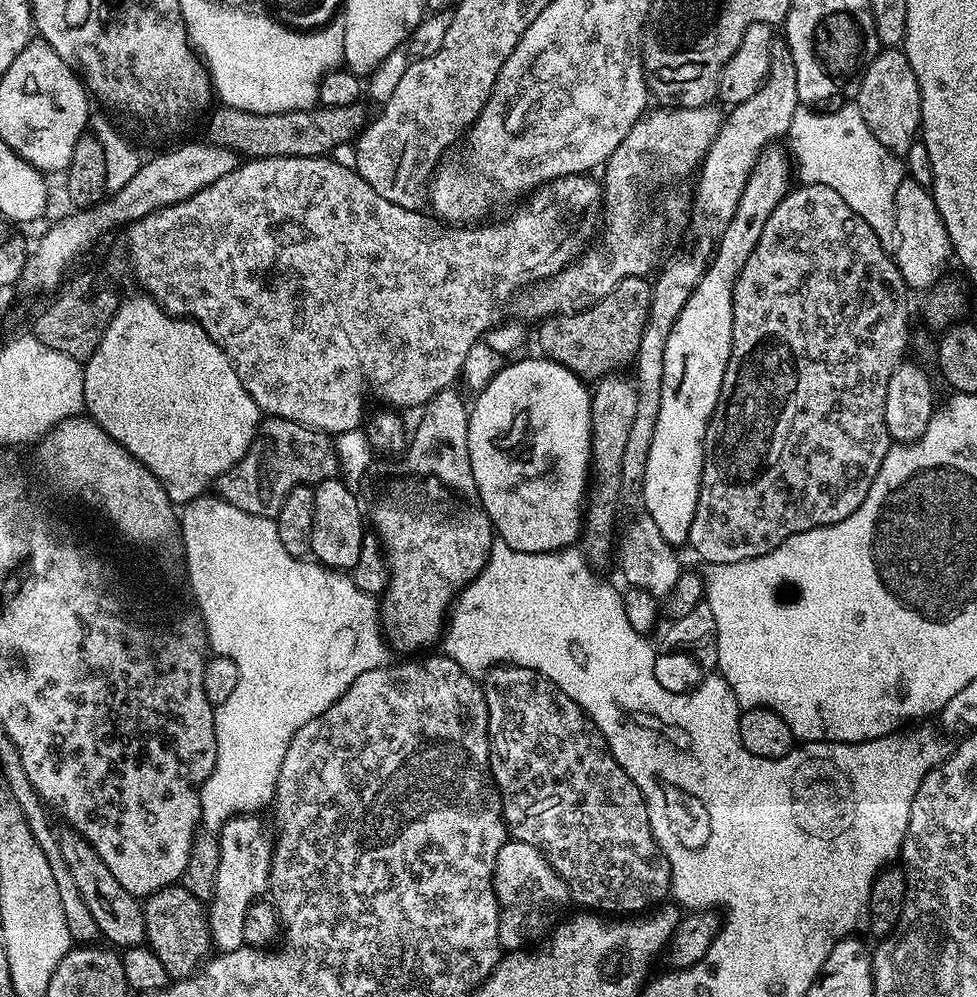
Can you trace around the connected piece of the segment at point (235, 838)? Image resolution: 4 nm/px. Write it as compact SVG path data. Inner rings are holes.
M236 814L232 821L225 826L224 829L219 829L218 835L220 838L220 861L218 862L218 882L214 886L214 894L212 895L210 903L207 905L206 913L208 919L209 934L211 936L211 947L217 953L229 952L230 950L238 950L245 947L244 942L244 923L246 922L246 910L255 902L261 899L268 892L268 871L272 868L272 844L270 843L270 836L264 833L264 828L260 825L260 816L256 814Z

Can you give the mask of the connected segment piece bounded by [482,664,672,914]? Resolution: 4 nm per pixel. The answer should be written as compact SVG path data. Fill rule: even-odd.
M520 664L497 666L491 669L482 680L488 707L488 765L492 767L492 783L499 790L500 800L504 804L504 822L511 839L521 840L538 849L550 862L552 869L566 881L571 899L575 903L577 900L584 907L581 909L595 910L600 914L640 914L659 905L669 895L672 887L672 871L668 865L668 859L662 854L652 833L650 814L644 795L628 777L626 770L618 766L612 751L608 749L606 738L600 735L596 723L557 684L545 678L543 671L536 669L535 672L532 668L524 667Z

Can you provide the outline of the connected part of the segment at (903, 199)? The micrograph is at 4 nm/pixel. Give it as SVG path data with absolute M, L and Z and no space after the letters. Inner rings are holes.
M905 178L898 186L896 196L897 222L894 235L894 259L909 289L930 290L945 279L948 259L953 259L950 234L942 222L942 214L927 187L919 185L911 178Z

